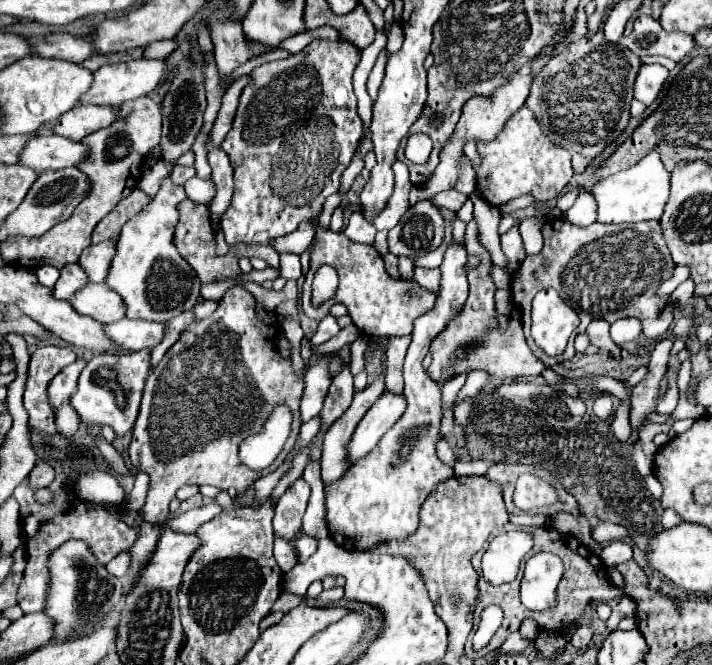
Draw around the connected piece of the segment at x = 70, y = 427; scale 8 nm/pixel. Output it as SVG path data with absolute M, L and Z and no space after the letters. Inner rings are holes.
M69 399L61 403L61 407L55 411L57 415L57 429L63 437L73 437L73 433L79 429L81 423L77 423L77 415L73 415L73 407L69 407Z

